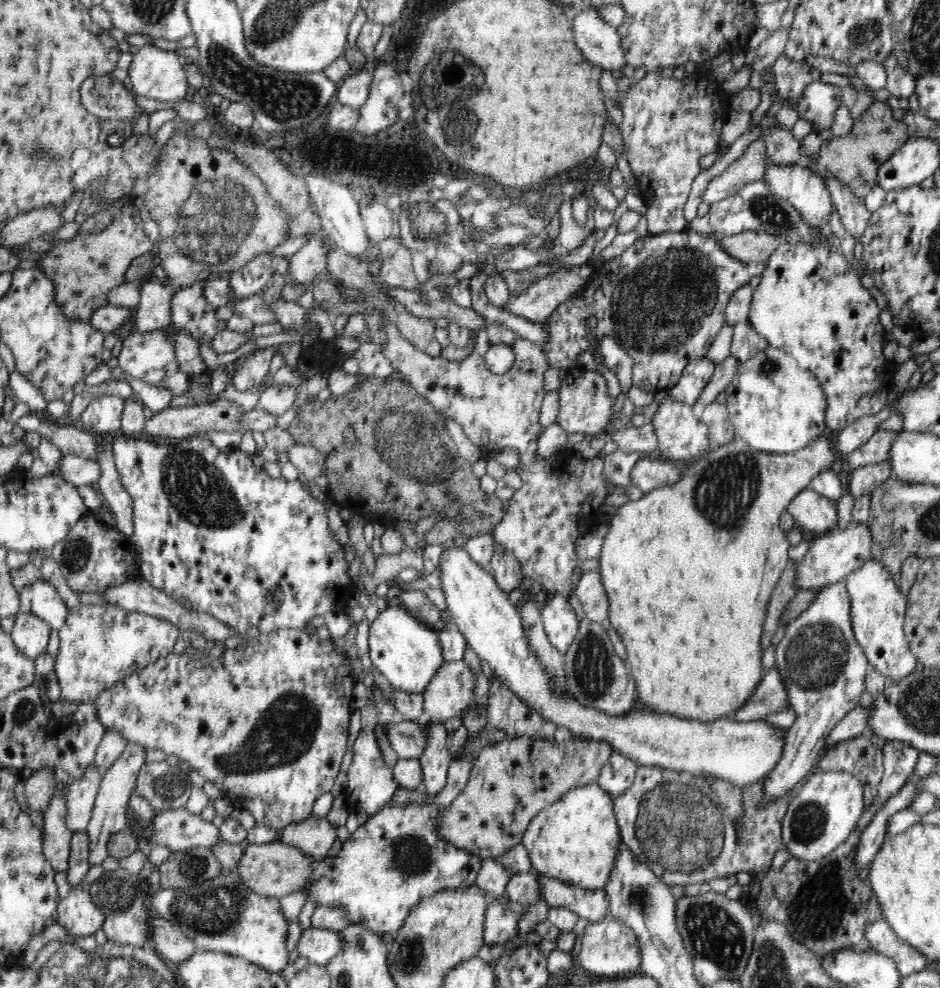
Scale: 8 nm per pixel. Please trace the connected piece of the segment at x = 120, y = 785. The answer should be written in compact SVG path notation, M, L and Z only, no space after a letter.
M128 742L124 752L114 761L108 770L105 770L95 798L95 805L91 819L86 828L90 837L90 848L88 855L89 866L100 866L108 857L109 838L120 831L127 831L130 794L135 786L135 780L139 776L139 770L145 765L145 747L138 743Z

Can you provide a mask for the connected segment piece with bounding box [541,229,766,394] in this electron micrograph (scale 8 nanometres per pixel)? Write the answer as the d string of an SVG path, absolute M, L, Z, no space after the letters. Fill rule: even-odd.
M689 229L639 237L621 255L607 260L600 268L593 267L588 286L572 294L572 298L562 302L548 316L545 322L549 330L549 341L541 346L542 351L552 367L564 372L578 367L578 355L589 350L587 318L592 315L596 317L596 341L600 343L606 335L614 337L620 347L632 357L633 385L654 394L661 390L668 391L679 381L688 362L706 357L710 344L725 325L724 310L736 288L746 286L754 276L761 276L764 268L766 261L748 264L740 262L724 251L713 236Z

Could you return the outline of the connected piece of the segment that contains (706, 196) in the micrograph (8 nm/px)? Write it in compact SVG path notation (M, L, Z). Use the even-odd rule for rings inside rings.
M764 139L752 141L740 158L732 162L720 176L712 178L702 194L703 202L711 206L738 192L747 182L762 180L767 155Z

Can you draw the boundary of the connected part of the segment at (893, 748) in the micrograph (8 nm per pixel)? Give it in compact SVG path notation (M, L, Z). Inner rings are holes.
M886 741L881 751L884 772L880 782L874 787L875 805L870 803L864 806L864 812L854 830L864 830L878 806L882 806L890 795L897 793L905 785L915 769L919 755L918 749L902 741Z

